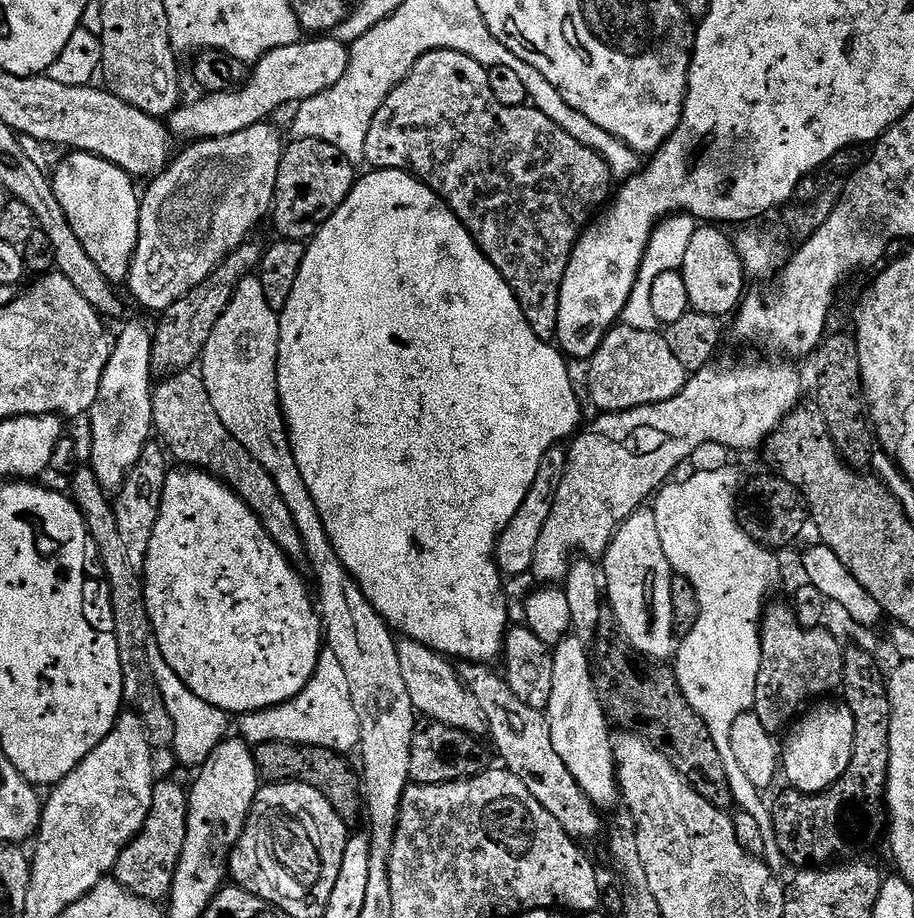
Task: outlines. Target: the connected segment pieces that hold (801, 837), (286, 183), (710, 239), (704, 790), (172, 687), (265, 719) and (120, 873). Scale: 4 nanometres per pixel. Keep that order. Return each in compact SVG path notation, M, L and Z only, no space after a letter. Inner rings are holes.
M844 648L844 682L842 693L848 709L854 718L854 750L846 774L834 786L824 792L805 794L787 790L771 805L776 848L790 863L793 869L804 870L817 860L817 865L824 866L829 862L844 862L856 858L867 844L876 840L880 832L880 823L886 820L886 793L888 790L888 767L890 766L890 714L892 707L888 701L888 686L885 677L880 677L880 668L876 660L864 648ZM868 688L868 704L863 704L858 697Z
M293 139L284 149L284 157L278 166L276 197L272 200L270 220L276 223L276 236L286 240L307 242L316 235L317 230L342 206L342 202L352 193L358 179L358 168L330 142L321 140Z
M720 226L697 227L694 238L690 238L690 247L686 250L682 271L686 282L689 309L702 314L728 318L739 309L746 295L744 289L746 273L733 237L727 236L723 231L727 232Z
M611 610L601 611L594 641L594 679L605 716L615 727L617 724L617 729L634 732L659 748L706 802L716 808L731 809L734 801L722 754L718 754L718 746L714 746L702 718L686 702L675 671L664 667L668 666L641 658L621 632L615 614Z
M155 638L148 641L146 654L150 654L153 678L156 680L162 702L166 704L166 710L170 712L170 719L174 724L171 751L176 751L176 760L180 766L188 770L199 770L206 762L206 758L210 758L210 754L214 754L214 750L229 735L229 713L210 706L210 702L202 702L202 698L198 698L198 694L194 694L186 686L186 682L182 682L182 678L178 678L178 674L170 670L166 658L162 658L162 650Z
M327 650L321 651L320 661L310 682L293 700L261 712L243 713L239 720L239 735L253 746L266 742L286 742L297 746L329 748L331 752L348 754L351 748L353 751L360 743L358 714L354 714L350 682L336 655Z
M161 779L156 785L152 795L150 814L142 826L142 830L122 850L114 869L114 879L120 883L130 894L134 894L143 900L153 902L167 901L172 892L174 882L174 870L180 861L182 854L182 842L186 842L186 822L188 821L188 792L185 785L177 784L175 779Z

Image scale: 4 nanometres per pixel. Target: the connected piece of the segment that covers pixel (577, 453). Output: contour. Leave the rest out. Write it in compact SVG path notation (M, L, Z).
M756 356L720 363L710 363L701 372L691 373L684 389L664 404L647 404L628 412L606 412L597 415L593 424L583 425L582 431L571 441L568 469L562 474L562 486L558 486L558 494L554 494L554 510L550 510L550 518L546 518L546 527L534 550L530 576L537 580L537 585L556 586L567 580L570 561L577 554L584 558L603 557L622 522L645 507L664 487L671 477L668 475L679 464L687 465L699 447L717 443L733 453L748 452L759 444L761 447L784 417L801 403L800 376L788 365L791 363L775 364Z

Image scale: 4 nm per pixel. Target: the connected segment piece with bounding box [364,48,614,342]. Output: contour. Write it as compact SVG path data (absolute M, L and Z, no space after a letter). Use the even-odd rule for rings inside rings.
M443 48L437 52L427 52L425 56L418 58L418 62L412 67L412 73L398 86L394 86L394 90L388 95L386 102L382 102L378 114L374 114L374 122L370 122L370 134L366 134L364 159L367 167L372 170L393 168L409 172L411 176L421 180L429 190L436 193L452 213L464 223L466 230L472 235L484 257L498 270L498 274L502 274L502 278L506 278L510 290L514 290L514 294L522 306L522 314L526 314L526 322L530 322L530 330L534 330L534 334L538 334L538 338L549 342L555 341L560 287L562 278L566 274L566 266L570 262L572 248L576 244L576 239L580 237L580 233L593 219L597 209L609 199L614 188L612 169L597 152L582 146L582 142L578 142L578 138L570 138L570 134L566 134L566 130L562 130L562 126L558 126L550 118L546 118L546 114L542 114L534 106L522 108L502 106L502 102L498 102L498 98L494 98L494 90L490 90L488 69L484 65L466 54Z

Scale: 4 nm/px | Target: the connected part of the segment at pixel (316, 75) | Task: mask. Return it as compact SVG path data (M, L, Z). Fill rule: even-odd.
M328 34L321 35L319 38L301 38L297 44L270 50L261 60L255 61L244 87L233 92L209 92L201 95L201 100L196 100L193 104L181 103L176 111L167 117L168 130L173 137L180 139L181 136L184 142L192 142L208 140L212 136L222 138L226 134L238 134L238 130L246 130L255 124L263 124L272 118L279 108L292 103L295 105L301 100L309 100L320 92L333 88L338 78L346 74L349 51L349 45L345 41L337 40Z

